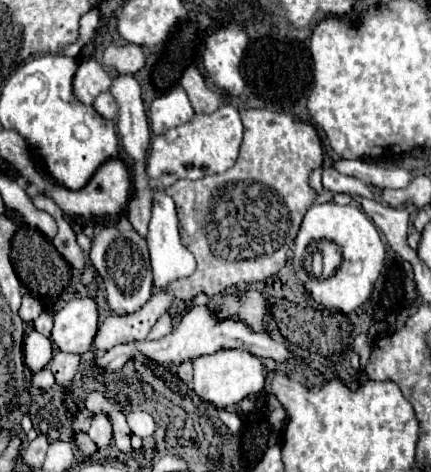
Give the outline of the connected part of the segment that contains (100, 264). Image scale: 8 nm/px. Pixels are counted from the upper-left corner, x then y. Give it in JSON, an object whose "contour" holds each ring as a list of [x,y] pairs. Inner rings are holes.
{"contour":[[[114,226],[104,228],[92,242],[90,258],[104,280],[108,292],[108,304],[116,314],[132,314],[148,302],[152,290],[148,246],[146,240],[140,238],[134,230],[116,230]]]}

